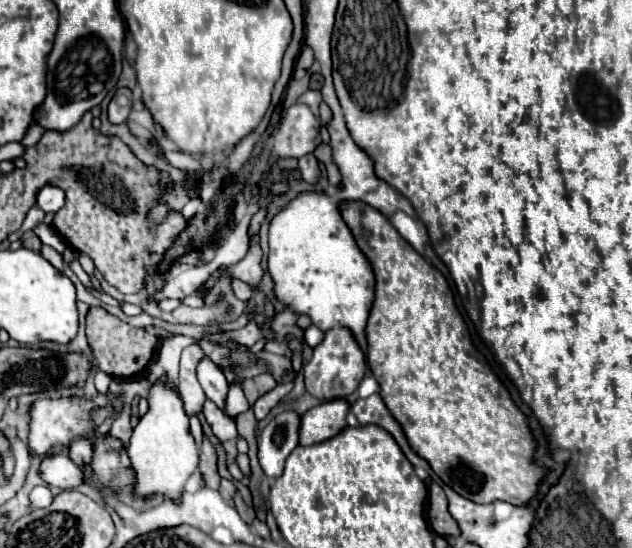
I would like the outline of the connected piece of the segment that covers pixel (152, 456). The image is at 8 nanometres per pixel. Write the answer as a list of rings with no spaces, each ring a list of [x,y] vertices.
[[[157,380],[155,384],[151,384],[147,402],[149,402],[149,410],[135,426],[127,446],[131,466],[137,472],[137,486],[133,494],[151,496],[155,492],[161,492],[167,498],[179,500],[185,482],[197,470],[199,464],[197,444],[189,430],[189,416],[185,412],[179,390],[175,390],[167,382]]]

